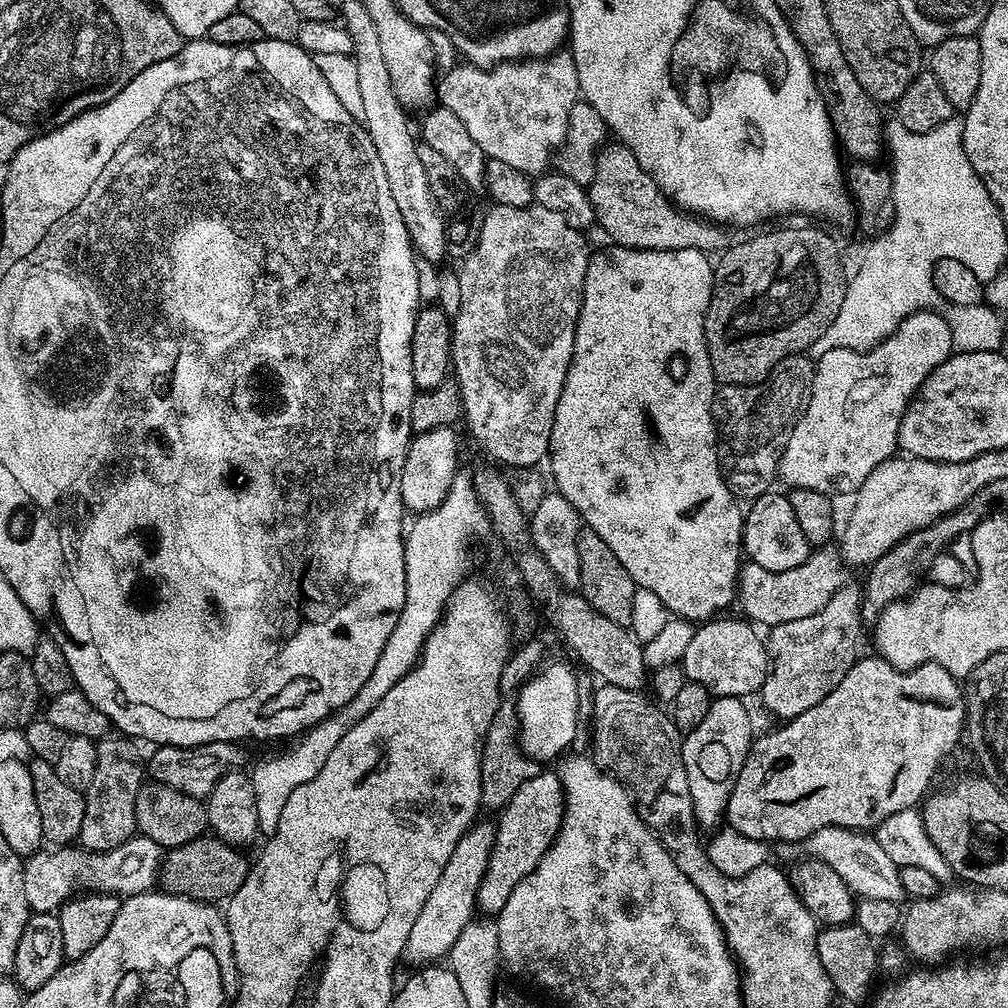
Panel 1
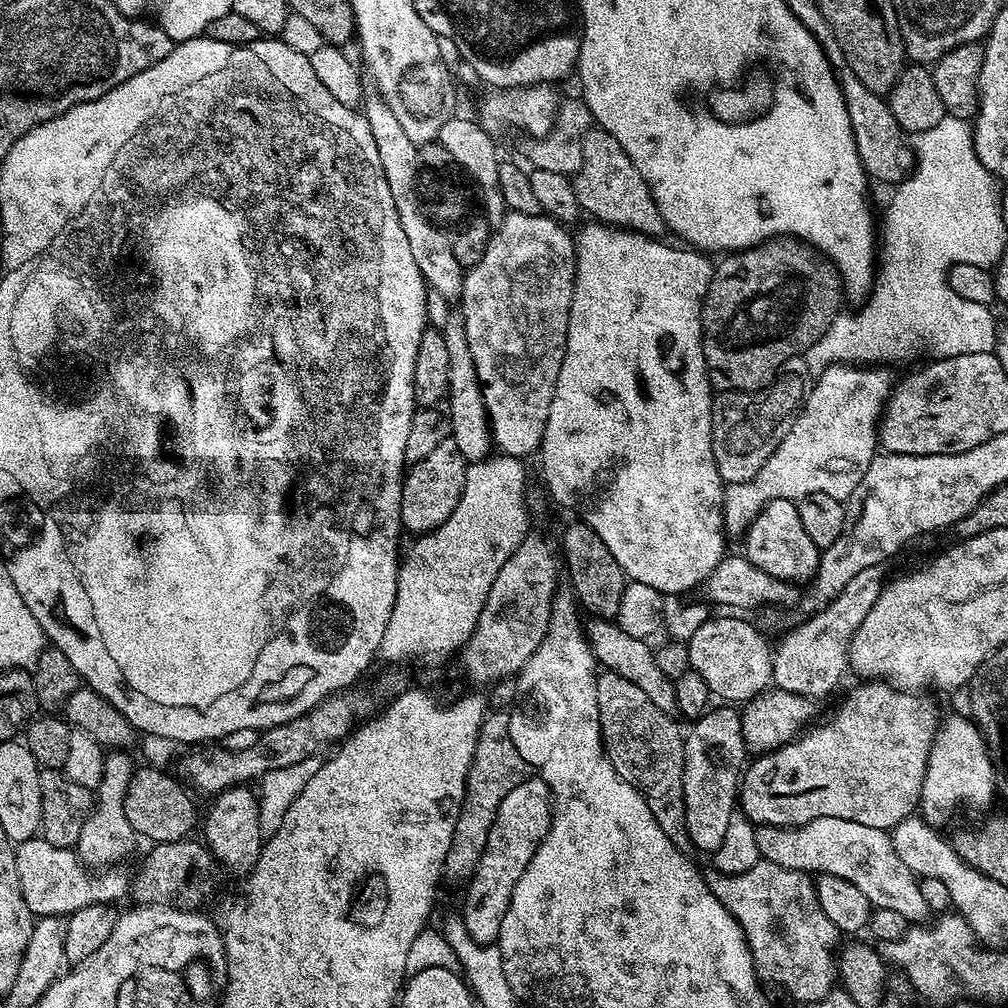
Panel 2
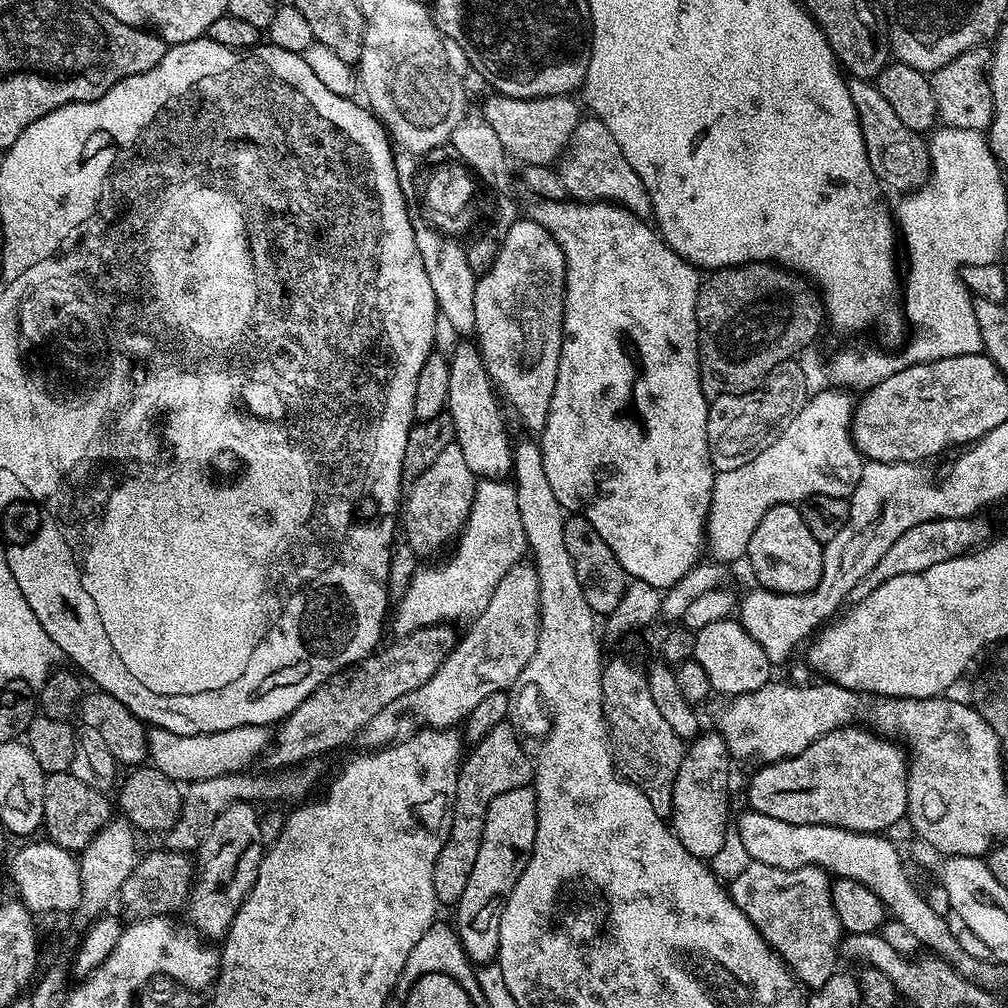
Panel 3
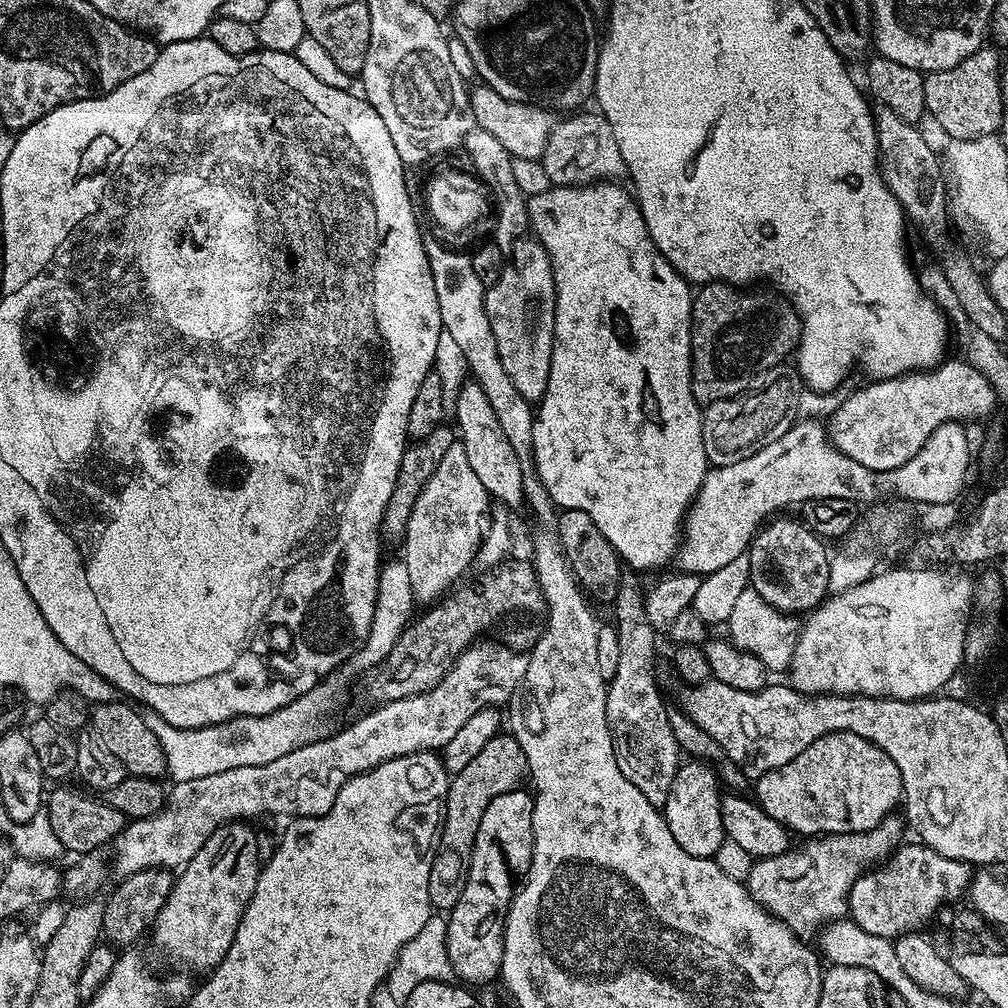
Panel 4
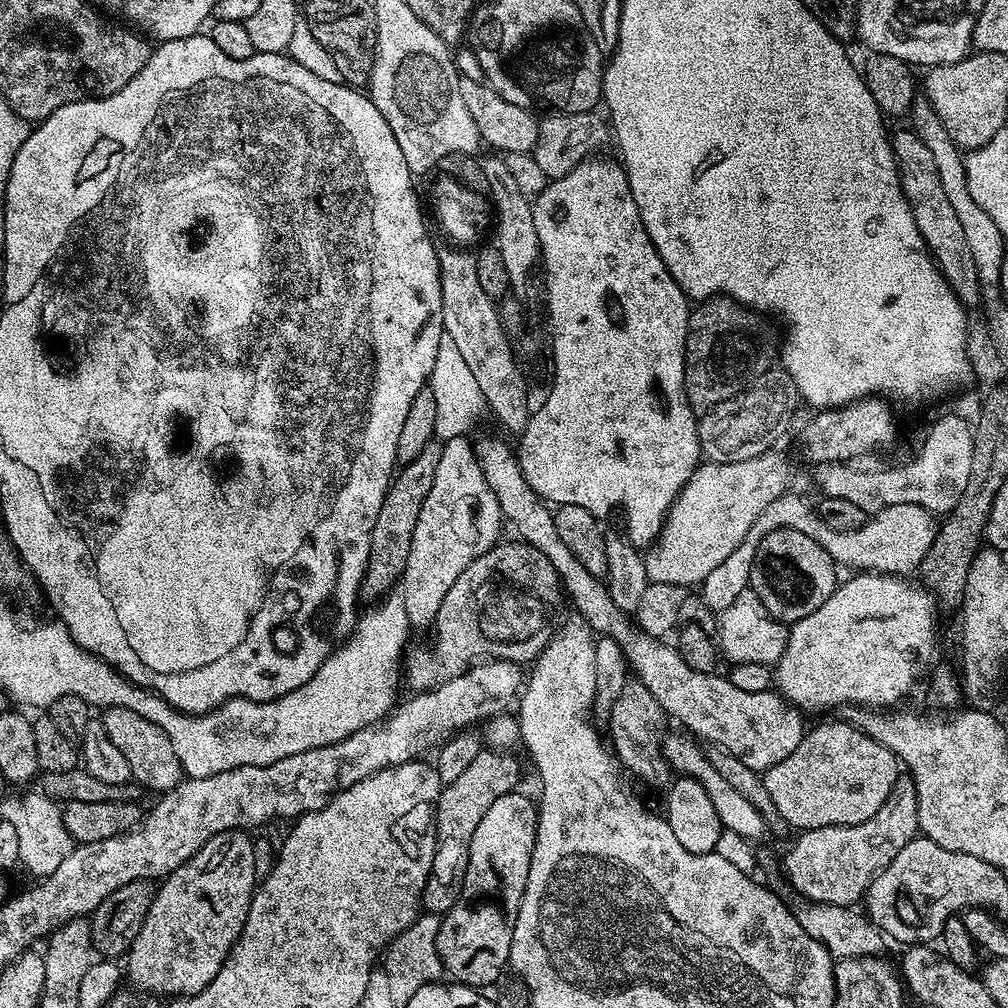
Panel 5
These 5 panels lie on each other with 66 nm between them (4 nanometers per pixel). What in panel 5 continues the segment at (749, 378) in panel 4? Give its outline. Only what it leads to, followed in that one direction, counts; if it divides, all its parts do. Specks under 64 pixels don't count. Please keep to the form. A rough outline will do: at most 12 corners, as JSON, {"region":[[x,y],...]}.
{"region":[[728,296],[688,313],[684,389],[709,412],[759,380],[778,348]]}

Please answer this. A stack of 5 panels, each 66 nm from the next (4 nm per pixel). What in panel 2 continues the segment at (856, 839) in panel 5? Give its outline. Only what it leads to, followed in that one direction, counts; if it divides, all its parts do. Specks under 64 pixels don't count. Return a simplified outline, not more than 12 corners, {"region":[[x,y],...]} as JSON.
{"region":[[709,872],[765,985],[833,992],[838,933],[809,873]]}

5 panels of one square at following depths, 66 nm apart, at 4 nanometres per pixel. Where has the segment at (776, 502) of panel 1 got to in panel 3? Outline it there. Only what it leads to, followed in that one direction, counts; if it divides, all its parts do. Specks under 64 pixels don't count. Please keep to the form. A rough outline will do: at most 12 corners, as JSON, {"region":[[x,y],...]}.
{"region":[[796,504],[762,514],[747,560],[759,587],[806,594],[824,550]]}

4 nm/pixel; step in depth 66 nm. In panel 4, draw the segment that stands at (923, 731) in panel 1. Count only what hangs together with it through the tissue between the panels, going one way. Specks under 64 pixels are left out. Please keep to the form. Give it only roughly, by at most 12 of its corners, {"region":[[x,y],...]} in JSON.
{"region":[[858,734],[818,738],[755,781],[804,838],[865,832],[904,795]]}

